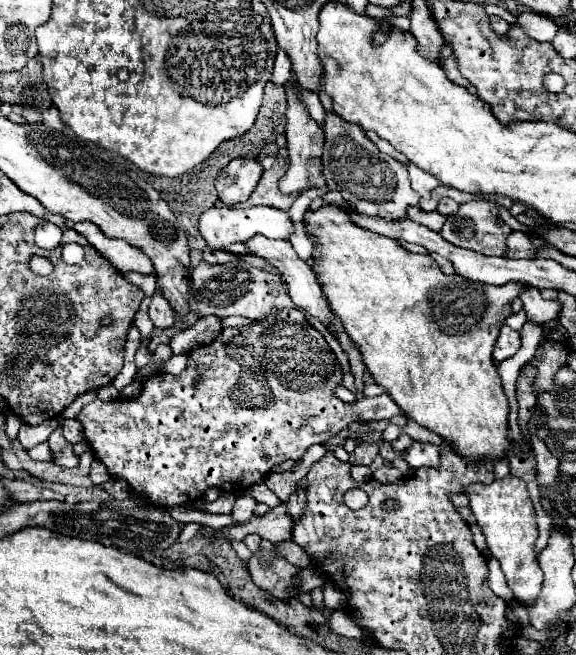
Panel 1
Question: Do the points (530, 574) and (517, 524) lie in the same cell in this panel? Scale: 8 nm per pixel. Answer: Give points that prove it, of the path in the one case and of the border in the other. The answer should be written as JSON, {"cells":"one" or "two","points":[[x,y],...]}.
{"cells":"one","points":[[523,548]]}

